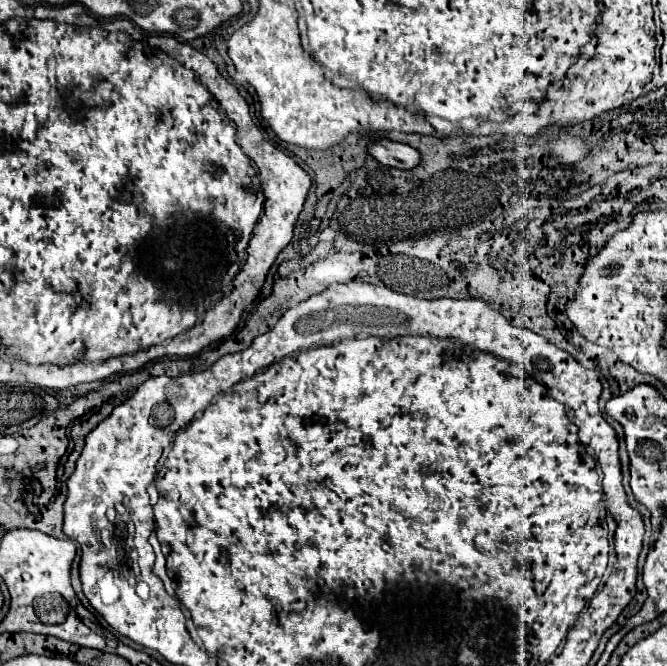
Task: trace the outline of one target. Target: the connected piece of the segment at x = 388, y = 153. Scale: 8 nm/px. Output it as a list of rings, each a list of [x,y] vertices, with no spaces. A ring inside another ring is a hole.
[[[378,140],[368,146],[370,156],[374,156],[380,164],[400,168],[400,170],[412,170],[416,164],[422,162],[422,154],[400,142],[390,142],[390,140]]]

